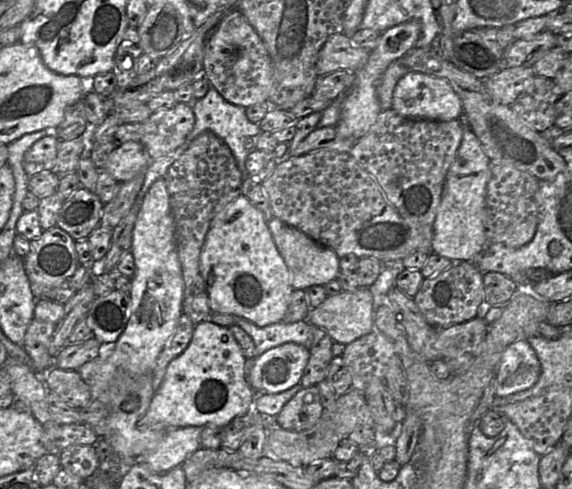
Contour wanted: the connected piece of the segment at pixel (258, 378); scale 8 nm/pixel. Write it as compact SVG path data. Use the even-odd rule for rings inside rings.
M284 343L251 360L247 381L256 393L276 394L298 384L310 351L297 343Z

